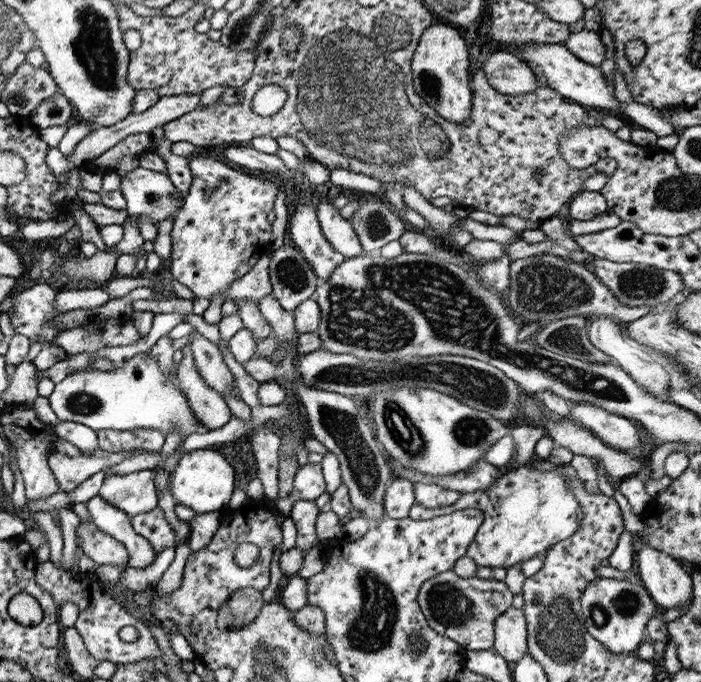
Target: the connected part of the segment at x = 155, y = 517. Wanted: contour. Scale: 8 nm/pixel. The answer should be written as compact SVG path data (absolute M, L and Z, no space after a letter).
M159 507L130 516L129 524L135 534L149 542L154 555L161 553L165 547L173 546L173 532Z

